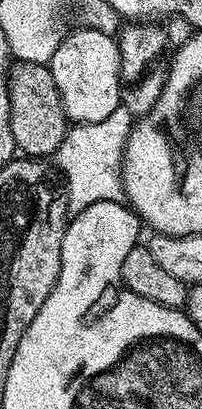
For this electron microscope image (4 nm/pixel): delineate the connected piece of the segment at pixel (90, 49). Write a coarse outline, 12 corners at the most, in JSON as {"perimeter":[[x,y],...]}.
{"perimeter":[[77,28],[50,67],[69,121],[121,111],[115,35]]}

